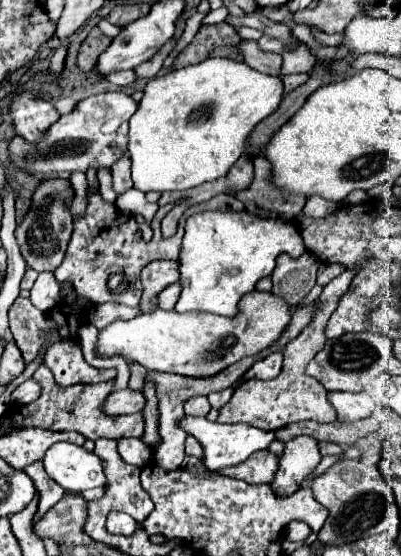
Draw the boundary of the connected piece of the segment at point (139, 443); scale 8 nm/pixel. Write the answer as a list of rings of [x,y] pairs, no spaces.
[[[121,438],[119,454],[125,462],[137,464],[139,468],[147,466],[153,460],[153,450],[141,438]]]

